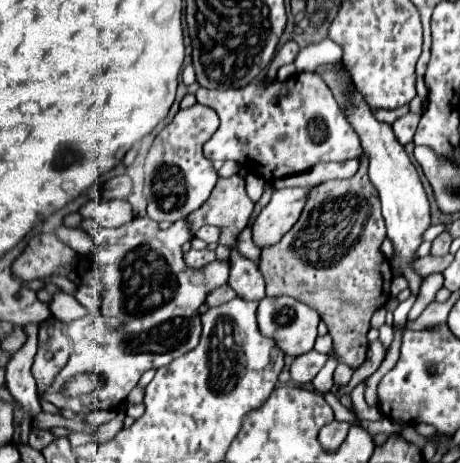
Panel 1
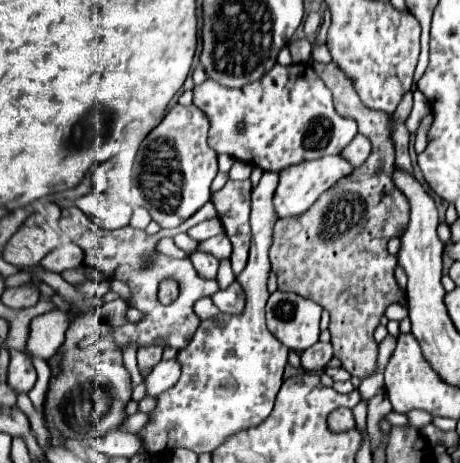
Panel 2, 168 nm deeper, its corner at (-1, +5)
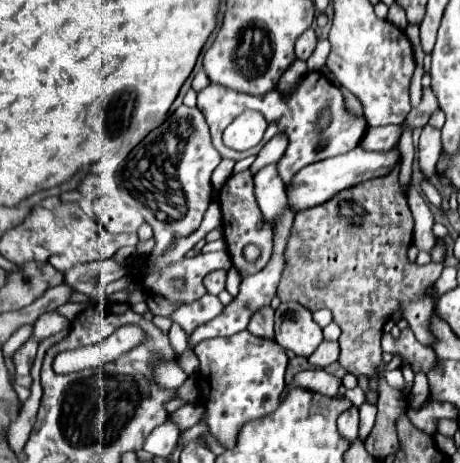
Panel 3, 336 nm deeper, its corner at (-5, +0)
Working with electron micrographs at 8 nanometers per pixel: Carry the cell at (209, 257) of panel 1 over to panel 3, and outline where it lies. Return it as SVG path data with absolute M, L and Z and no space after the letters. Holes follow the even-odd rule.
M213 271L213 273L209 273L209 275L205 277L205 281L203 281L207 293L219 295L219 293L225 289L225 275L227 275L225 271Z

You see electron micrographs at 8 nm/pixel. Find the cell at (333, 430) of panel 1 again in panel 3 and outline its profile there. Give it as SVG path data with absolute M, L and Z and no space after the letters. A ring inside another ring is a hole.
M351 407L347 411L343 411L337 419L337 427L343 439L347 439L349 443L357 439L357 431L359 431L359 409Z

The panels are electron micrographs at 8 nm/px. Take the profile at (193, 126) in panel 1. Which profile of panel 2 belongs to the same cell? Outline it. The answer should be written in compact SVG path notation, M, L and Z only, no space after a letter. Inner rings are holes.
M173 106L163 122L143 140L133 164L133 196L137 204L147 208L161 228L175 228L209 202L209 188L217 174L217 154L207 146L209 120L197 106Z

